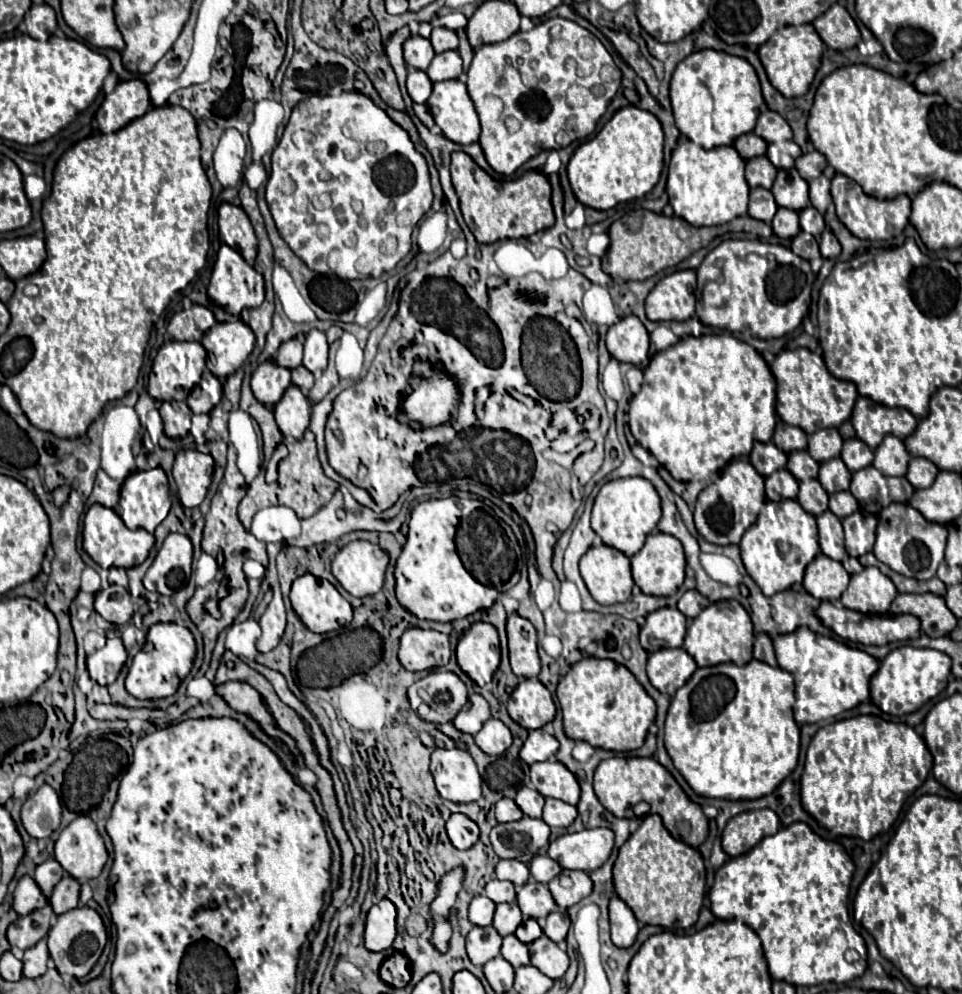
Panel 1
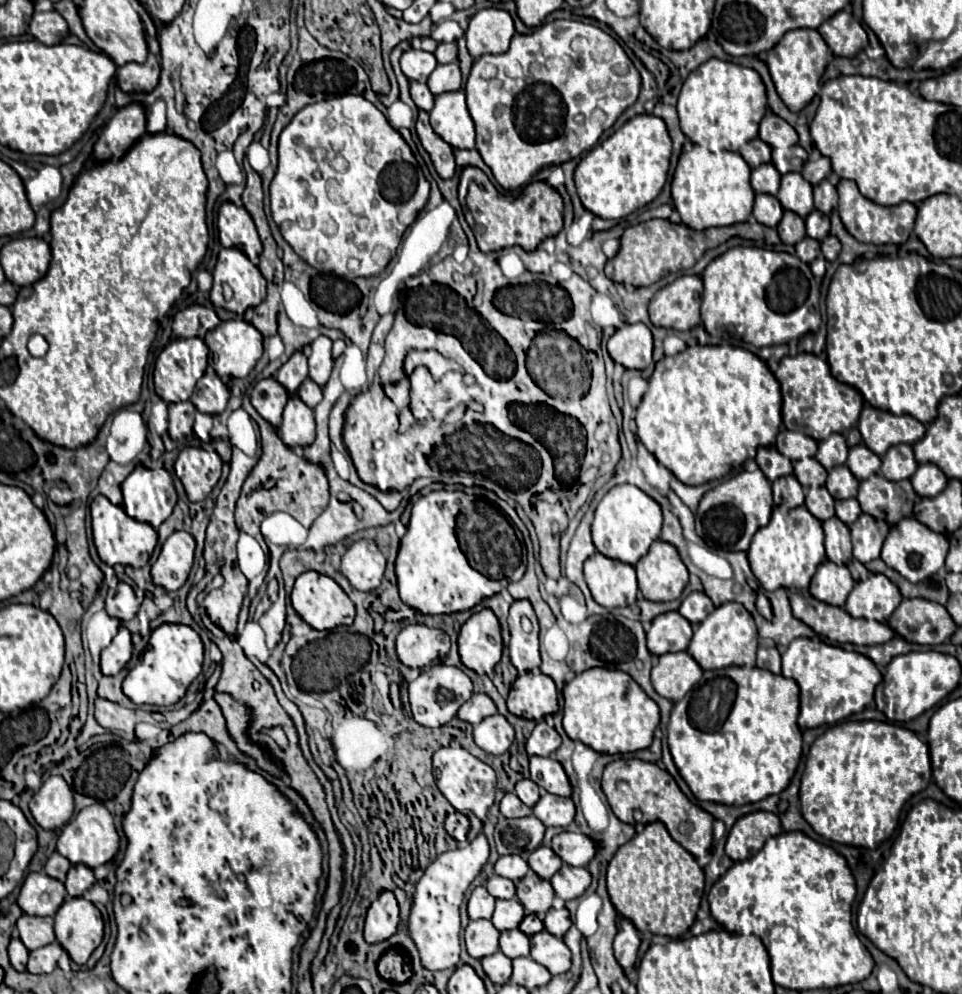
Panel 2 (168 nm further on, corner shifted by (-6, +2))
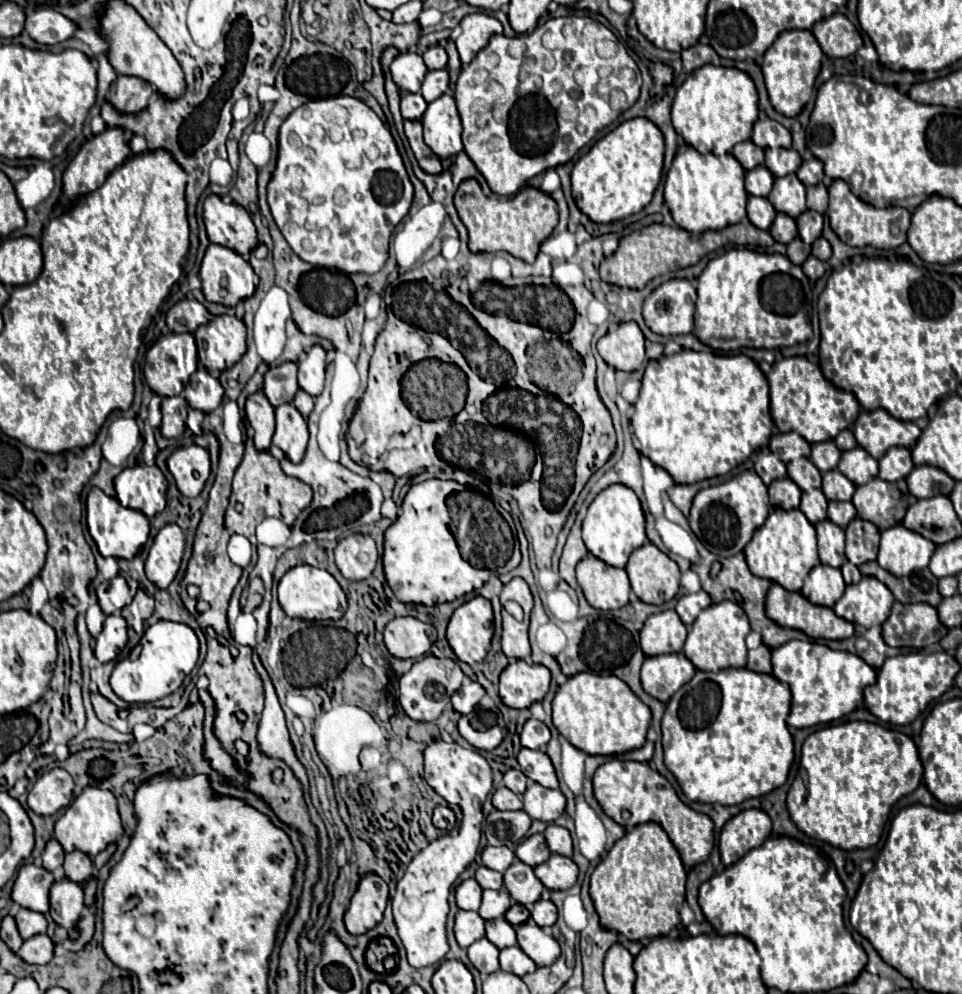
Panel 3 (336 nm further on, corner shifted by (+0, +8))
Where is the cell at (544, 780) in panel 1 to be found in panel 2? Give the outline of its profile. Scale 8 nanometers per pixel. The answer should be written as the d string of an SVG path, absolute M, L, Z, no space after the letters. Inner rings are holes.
M531 758L531 780L545 788L547 792L551 794L557 794L557 796L571 796L573 794L573 788L571 788L571 782L569 782L569 776L565 774L561 762L553 760L553 758Z

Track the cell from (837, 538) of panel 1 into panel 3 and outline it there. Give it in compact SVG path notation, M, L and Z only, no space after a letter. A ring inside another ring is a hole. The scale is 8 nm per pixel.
M823 520L815 526L819 540L819 558L823 564L841 568L845 562L845 532L831 520Z

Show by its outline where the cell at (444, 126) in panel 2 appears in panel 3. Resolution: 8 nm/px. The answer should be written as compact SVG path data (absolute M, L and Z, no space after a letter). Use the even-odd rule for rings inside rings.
M445 94L445 96L433 100L427 106L427 110L421 118L421 124L423 124L425 144L441 160L457 156L463 150L463 144L461 144L461 118L459 118L453 96Z

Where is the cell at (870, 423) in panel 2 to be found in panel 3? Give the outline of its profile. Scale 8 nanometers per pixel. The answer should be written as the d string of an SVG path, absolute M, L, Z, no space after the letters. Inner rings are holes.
M879 408L873 412L863 410L853 426L853 434L857 444L865 448L875 460L879 460L893 446L913 448L921 430L913 422L895 420Z

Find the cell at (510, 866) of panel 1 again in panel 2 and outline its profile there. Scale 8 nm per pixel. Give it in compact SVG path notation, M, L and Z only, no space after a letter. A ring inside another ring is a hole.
M513 854L513 856L501 856L497 860L497 864L495 864L495 874L505 876L505 878L509 878L513 882L521 880L527 872L529 872L529 864L521 856L517 856L517 854Z

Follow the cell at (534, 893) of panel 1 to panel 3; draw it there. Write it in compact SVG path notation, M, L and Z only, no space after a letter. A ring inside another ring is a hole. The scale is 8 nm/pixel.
M515 860L503 874L503 884L509 890L511 898L525 906L527 910L533 908L533 904L539 900L541 892L543 892L543 884L537 880L535 872L531 866Z

